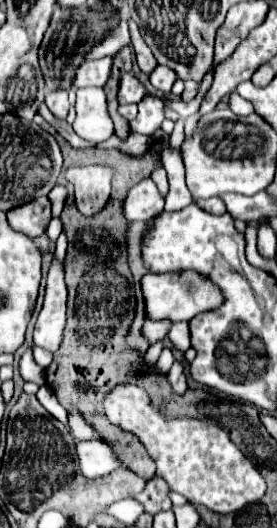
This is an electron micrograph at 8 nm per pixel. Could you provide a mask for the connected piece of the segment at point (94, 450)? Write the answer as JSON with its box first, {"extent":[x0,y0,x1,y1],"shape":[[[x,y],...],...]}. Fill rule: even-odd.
{"extent":[78,442,122,478],"shape":[[[80,442],[78,444],[78,460],[80,470],[88,478],[100,478],[104,474],[114,472],[116,468],[122,468],[120,458],[116,456],[114,448],[108,442]]]}

